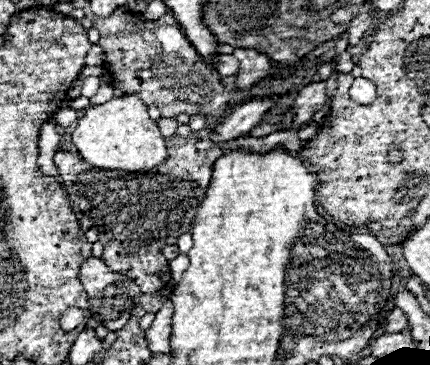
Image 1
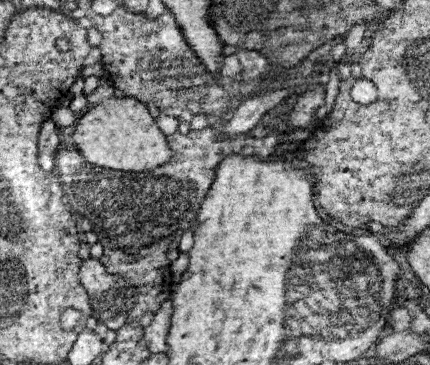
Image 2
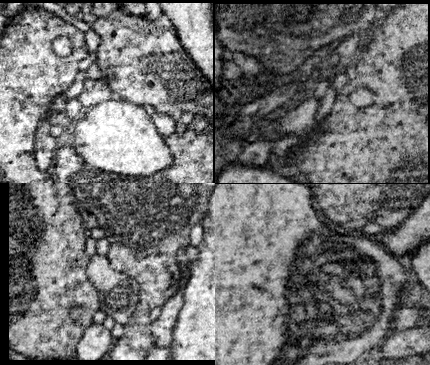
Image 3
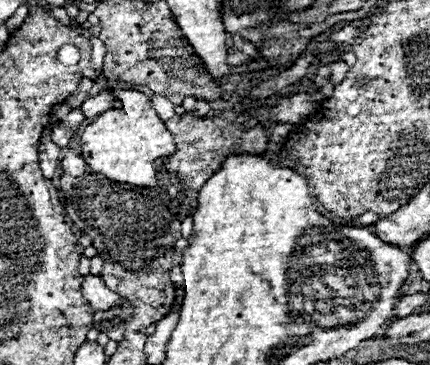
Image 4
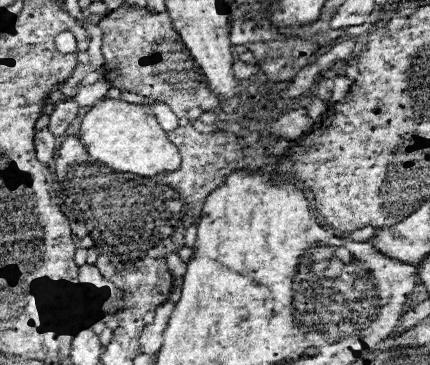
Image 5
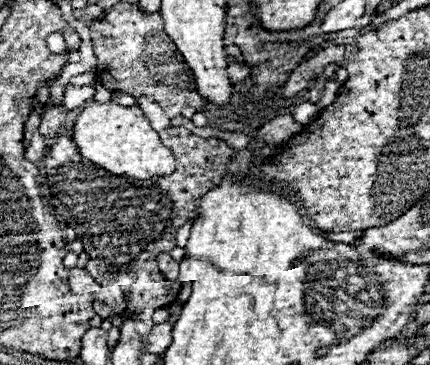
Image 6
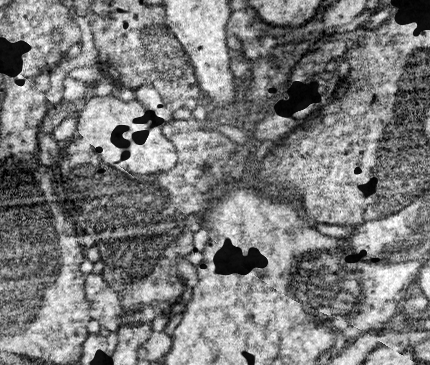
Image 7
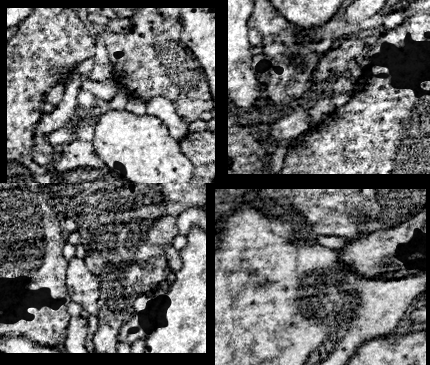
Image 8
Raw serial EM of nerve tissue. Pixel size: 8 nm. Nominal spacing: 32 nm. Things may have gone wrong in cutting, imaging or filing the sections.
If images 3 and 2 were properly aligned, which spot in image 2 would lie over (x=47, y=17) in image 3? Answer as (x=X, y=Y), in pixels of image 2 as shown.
(x=50, y=14)

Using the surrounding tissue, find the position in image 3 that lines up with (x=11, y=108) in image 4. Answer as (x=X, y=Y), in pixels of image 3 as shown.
(x=5, y=99)

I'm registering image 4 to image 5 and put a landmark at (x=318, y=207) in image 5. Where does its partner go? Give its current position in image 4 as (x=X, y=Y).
(x=315, y=195)

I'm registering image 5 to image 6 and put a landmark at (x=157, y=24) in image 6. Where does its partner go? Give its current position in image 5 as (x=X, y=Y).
(x=166, y=23)

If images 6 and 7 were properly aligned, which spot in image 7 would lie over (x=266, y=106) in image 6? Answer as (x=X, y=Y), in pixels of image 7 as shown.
(x=267, y=100)

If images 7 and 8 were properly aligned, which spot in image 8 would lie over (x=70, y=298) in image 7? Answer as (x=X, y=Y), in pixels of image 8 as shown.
(x=52, y=281)

